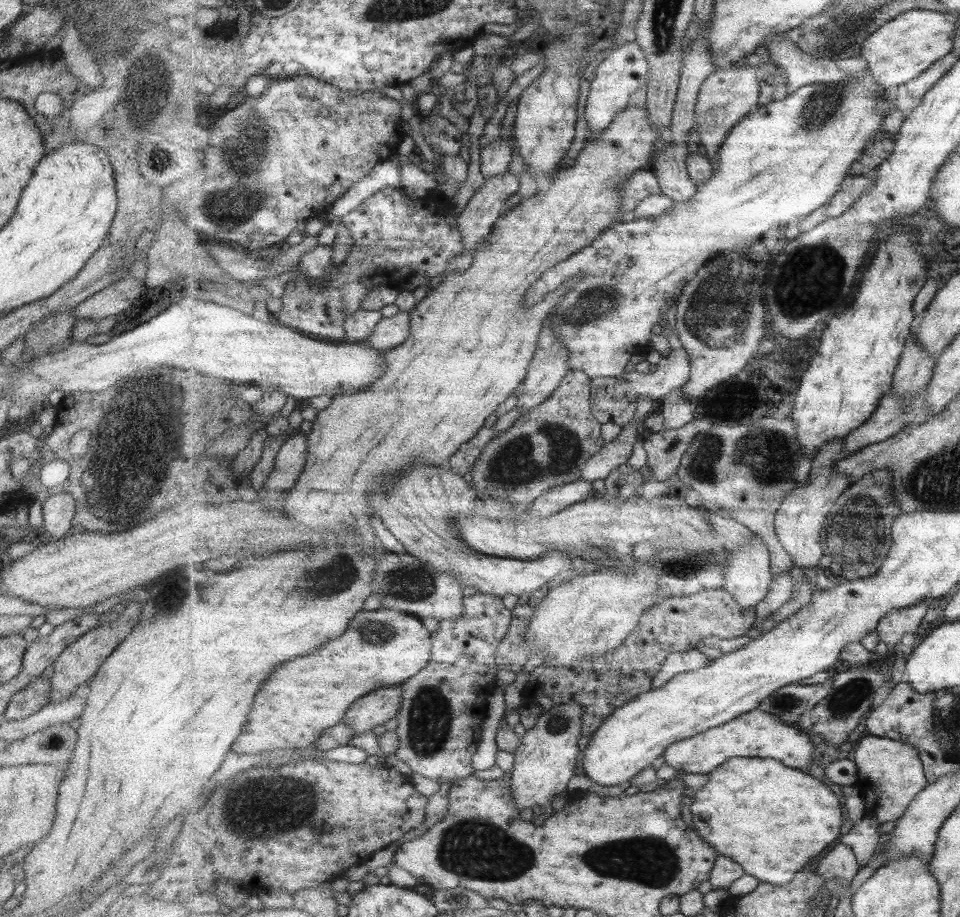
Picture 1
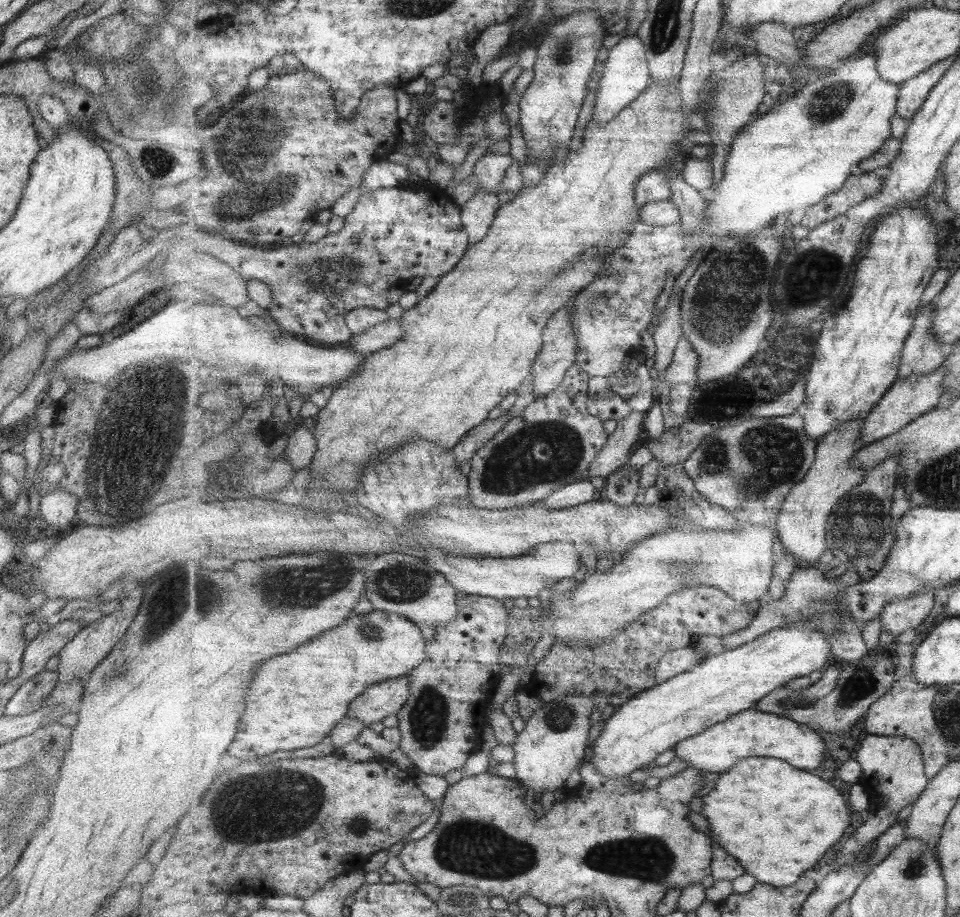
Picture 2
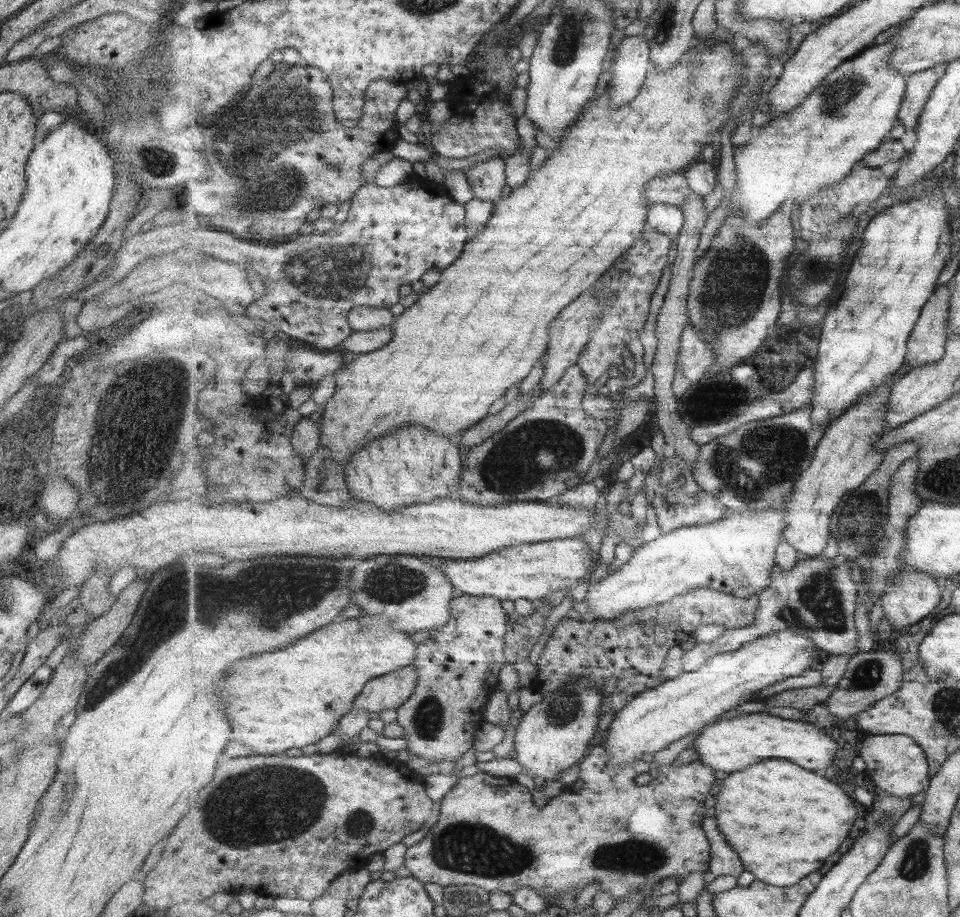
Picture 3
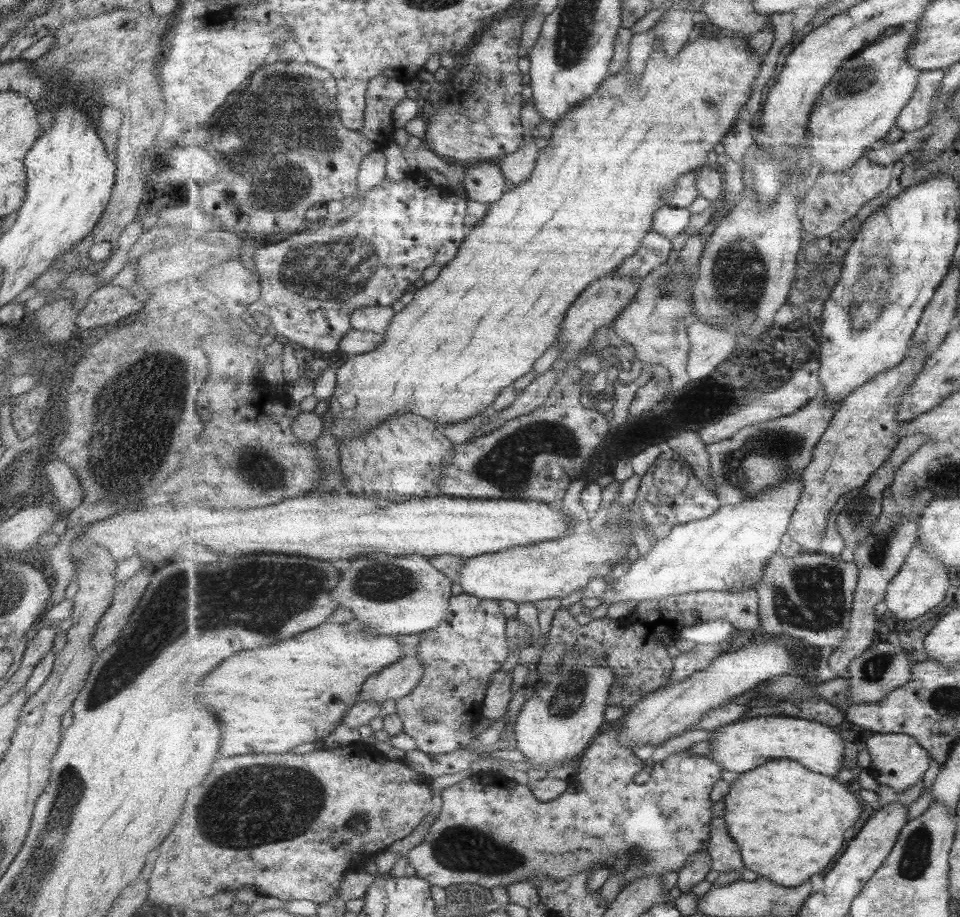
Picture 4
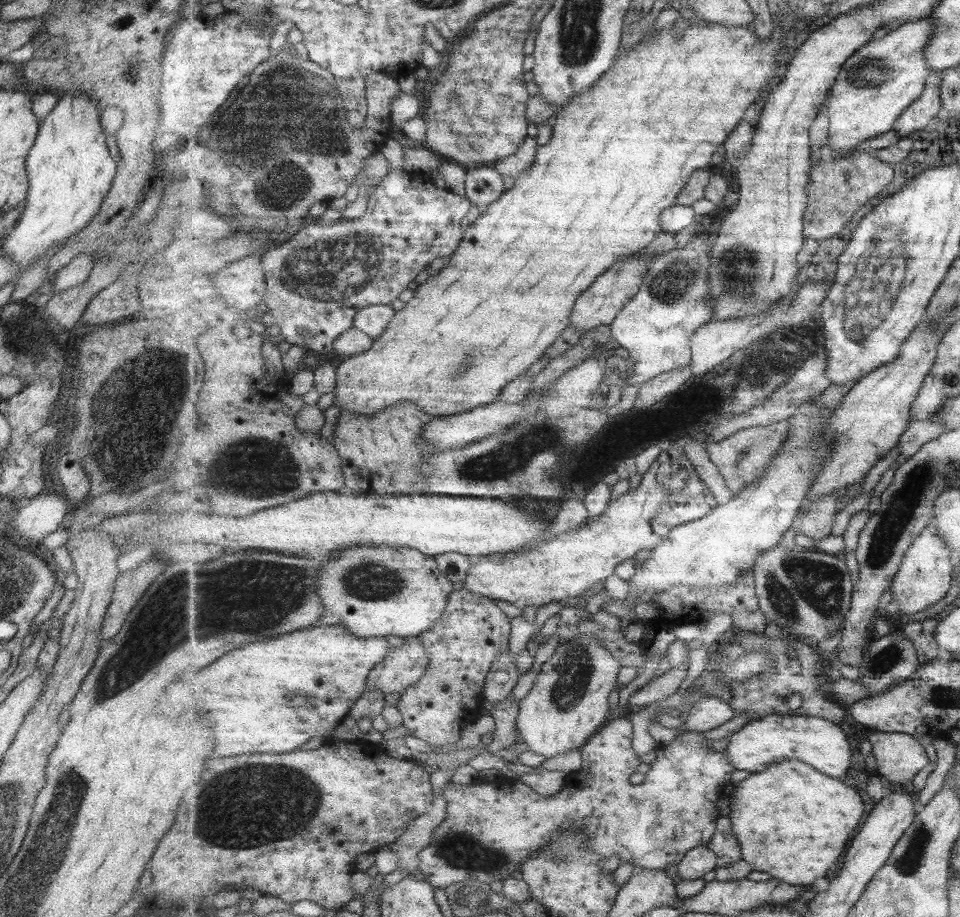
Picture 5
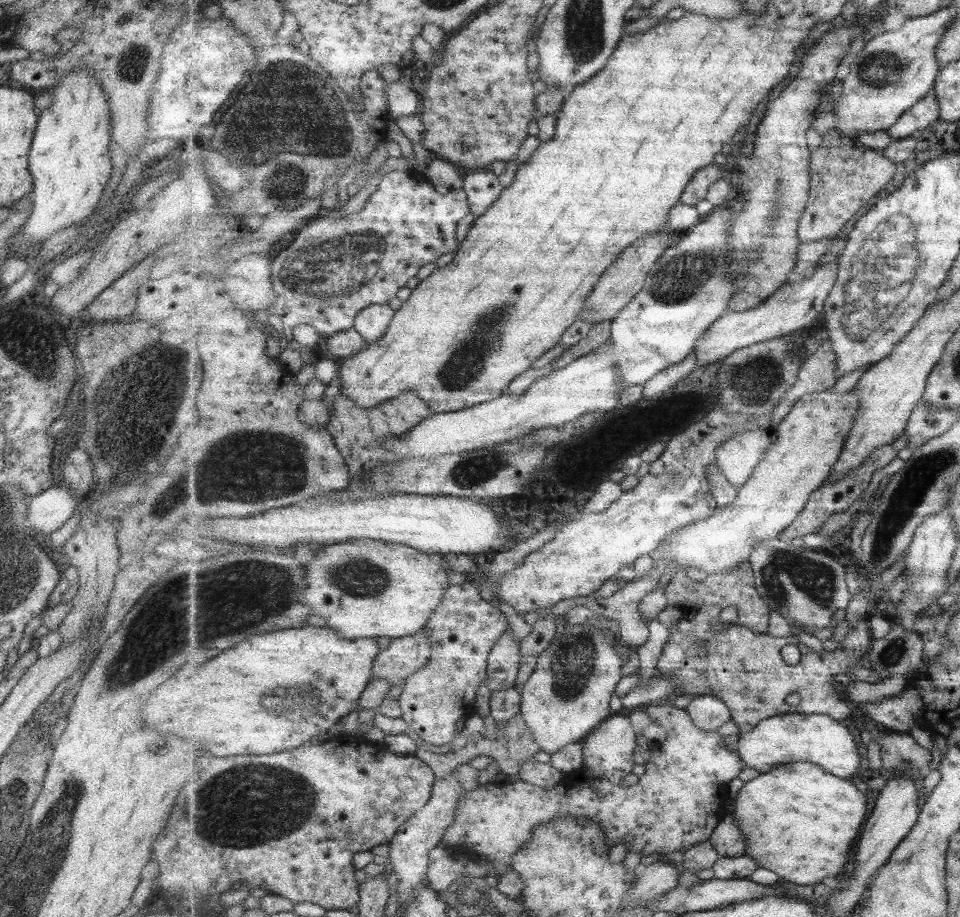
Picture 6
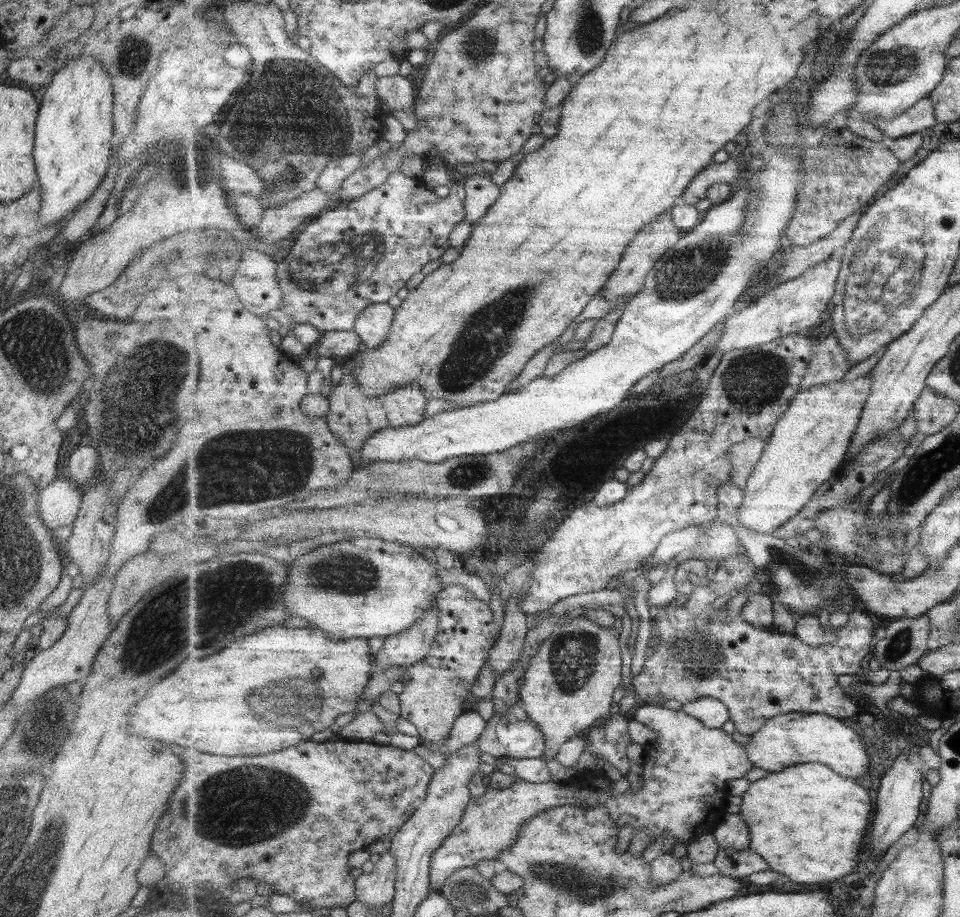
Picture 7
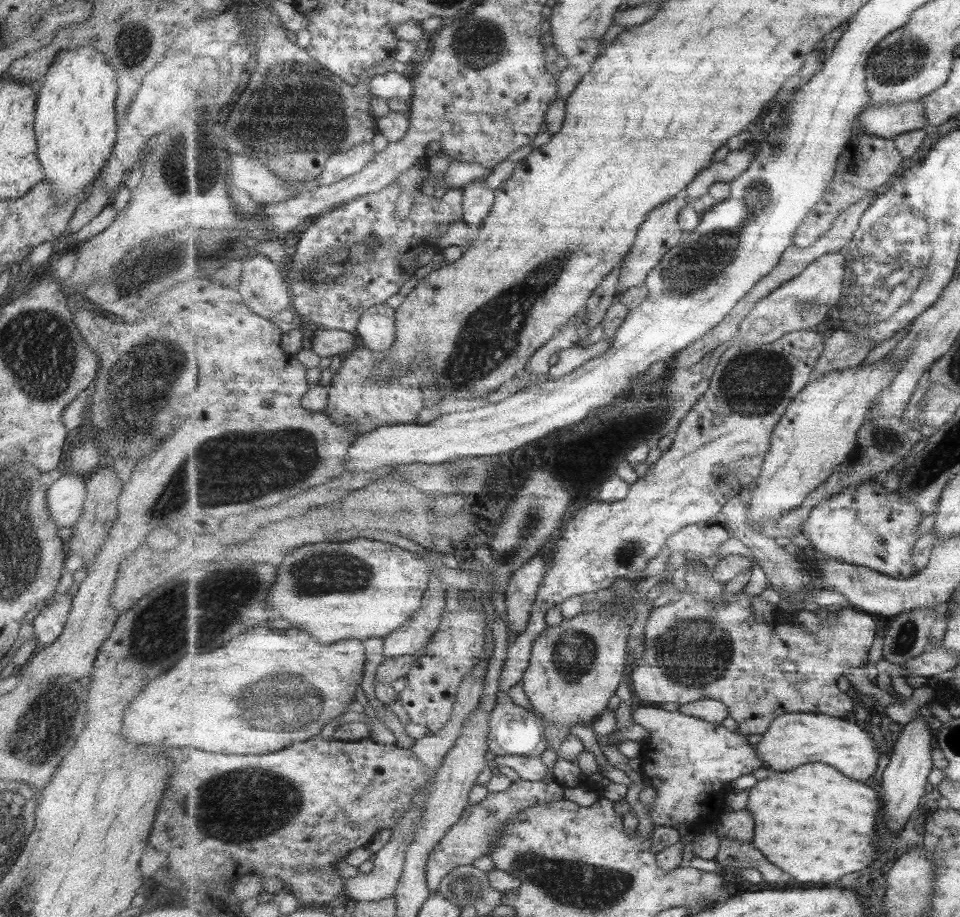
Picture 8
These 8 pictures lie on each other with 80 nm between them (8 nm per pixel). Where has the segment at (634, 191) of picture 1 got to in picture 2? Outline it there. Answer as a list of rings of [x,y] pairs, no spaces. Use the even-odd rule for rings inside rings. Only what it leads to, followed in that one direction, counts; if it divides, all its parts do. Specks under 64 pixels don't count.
[[[664,169],[642,176],[636,188],[636,204],[639,208],[649,202],[672,200],[672,180],[668,173],[668,170]]]

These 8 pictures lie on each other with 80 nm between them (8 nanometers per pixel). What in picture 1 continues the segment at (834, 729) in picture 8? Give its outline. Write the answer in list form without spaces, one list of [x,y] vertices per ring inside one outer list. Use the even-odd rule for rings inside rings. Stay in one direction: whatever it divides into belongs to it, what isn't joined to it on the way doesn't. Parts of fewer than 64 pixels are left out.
[[[759,708],[743,713],[727,724],[672,744],[663,754],[665,764],[681,772],[706,775],[715,772],[732,757],[772,758],[783,760],[783,764],[791,764],[791,768],[809,768],[815,760],[815,746],[809,733],[798,724],[782,721],[778,716]]]

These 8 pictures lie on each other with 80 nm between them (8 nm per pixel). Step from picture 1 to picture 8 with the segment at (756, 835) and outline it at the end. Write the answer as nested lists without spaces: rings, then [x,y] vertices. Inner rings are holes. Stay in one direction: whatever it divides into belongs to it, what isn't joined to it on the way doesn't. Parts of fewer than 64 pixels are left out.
[[[809,763],[791,772],[770,773],[750,789],[749,810],[757,820],[755,846],[779,868],[789,872],[799,882],[837,882],[841,876],[859,872],[871,866],[879,856],[879,828],[881,828],[881,800],[875,788],[855,782],[841,774],[834,766]]]

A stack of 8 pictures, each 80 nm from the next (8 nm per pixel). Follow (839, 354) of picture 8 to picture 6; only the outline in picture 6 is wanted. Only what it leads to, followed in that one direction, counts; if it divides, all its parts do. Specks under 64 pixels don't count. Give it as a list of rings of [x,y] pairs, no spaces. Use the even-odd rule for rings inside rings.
[[[827,339],[812,355],[807,357],[800,368],[797,384],[776,405],[772,422],[770,422],[773,428],[791,412],[794,404],[802,396],[833,388],[840,379],[838,368],[837,353],[830,339]]]

